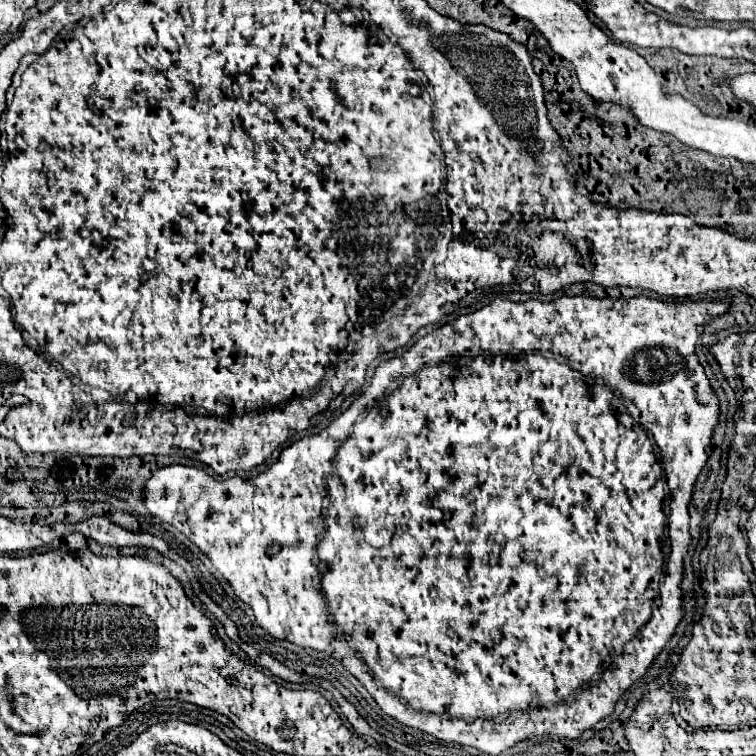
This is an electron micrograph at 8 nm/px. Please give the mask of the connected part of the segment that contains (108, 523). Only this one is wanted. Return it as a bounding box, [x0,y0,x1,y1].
[72,516,174,554]

